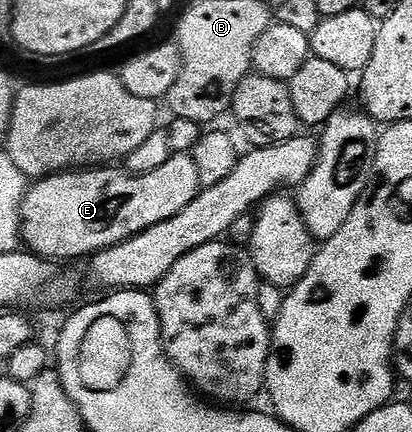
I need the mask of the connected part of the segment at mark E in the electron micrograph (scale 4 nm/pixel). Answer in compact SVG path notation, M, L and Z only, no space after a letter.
M172 154L161 168L144 174L129 174L123 168L111 169L115 168L76 168L32 181L19 202L17 225L22 245L30 253L48 260L86 259L145 232L145 228L153 228L153 224L161 224L161 220L169 220L169 216L177 216L177 212L196 198L201 189L197 164L193 164L190 154Z

